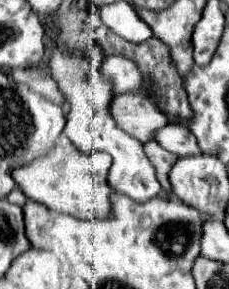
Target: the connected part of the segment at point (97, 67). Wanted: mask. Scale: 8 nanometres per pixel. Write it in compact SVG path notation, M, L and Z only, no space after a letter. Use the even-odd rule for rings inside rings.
M53 41L51 49L53 49L53 53L49 59L49 73L57 81L59 91L63 93L65 103L69 107L67 125L59 133L53 147L75 145L81 153L107 151L113 157L113 165L109 169L109 185L117 193L123 193L123 195L131 197L133 201L149 201L151 197L157 197L161 193L161 183L157 181L155 167L147 159L143 145L139 141L135 141L135 137L131 137L123 129L119 129L115 119L109 113L109 103L113 101L115 91L113 91L111 81L107 77L103 77L103 73L101 73L101 63L105 59L101 45L97 45L97 43L89 45L87 55L79 53L77 49L65 47L59 41Z

